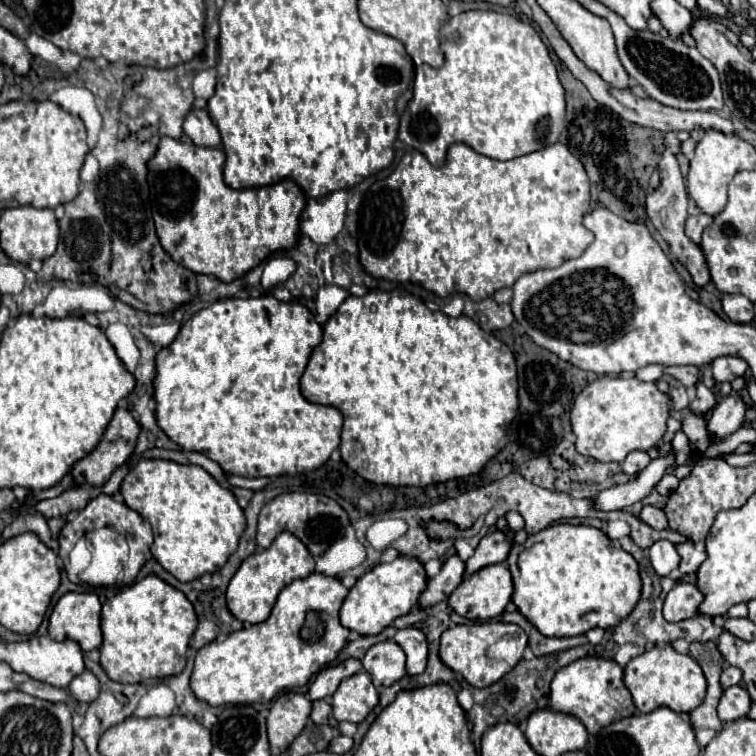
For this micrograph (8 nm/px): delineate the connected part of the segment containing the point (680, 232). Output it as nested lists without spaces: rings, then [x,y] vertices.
[[[672,149],[664,151],[664,157],[658,167],[660,169],[660,185],[658,185],[658,189],[652,191],[652,195],[646,197],[646,213],[648,213],[648,219],[652,221],[652,225],[656,227],[656,231],[662,235],[662,239],[668,241],[670,253],[688,269],[688,273],[692,275],[692,281],[698,287],[704,287],[710,281],[710,273],[708,273],[708,267],[706,267],[700,247],[694,245],[684,233],[684,223],[688,219],[688,193],[686,193],[684,179],[682,179],[682,173],[680,173],[674,153],[676,151],[672,151]]]

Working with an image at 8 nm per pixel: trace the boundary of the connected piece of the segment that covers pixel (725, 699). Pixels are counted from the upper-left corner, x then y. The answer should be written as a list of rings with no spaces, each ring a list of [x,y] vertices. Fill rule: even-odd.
[[[734,685],[734,687],[728,687],[718,703],[718,717],[720,721],[724,723],[730,723],[738,717],[744,717],[748,711],[750,711],[750,695],[746,693],[744,687],[740,685]]]

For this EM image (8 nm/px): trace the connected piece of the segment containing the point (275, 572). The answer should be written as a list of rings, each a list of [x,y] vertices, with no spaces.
[[[284,531],[274,539],[274,543],[268,549],[258,551],[242,561],[240,569],[230,579],[226,591],[228,609],[238,621],[262,623],[268,619],[278,593],[292,581],[308,577],[312,571],[314,571],[314,557],[310,555],[310,551],[302,545],[302,541],[298,541],[298,537]]]

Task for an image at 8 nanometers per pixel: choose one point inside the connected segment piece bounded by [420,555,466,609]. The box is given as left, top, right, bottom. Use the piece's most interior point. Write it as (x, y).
(450, 576)

